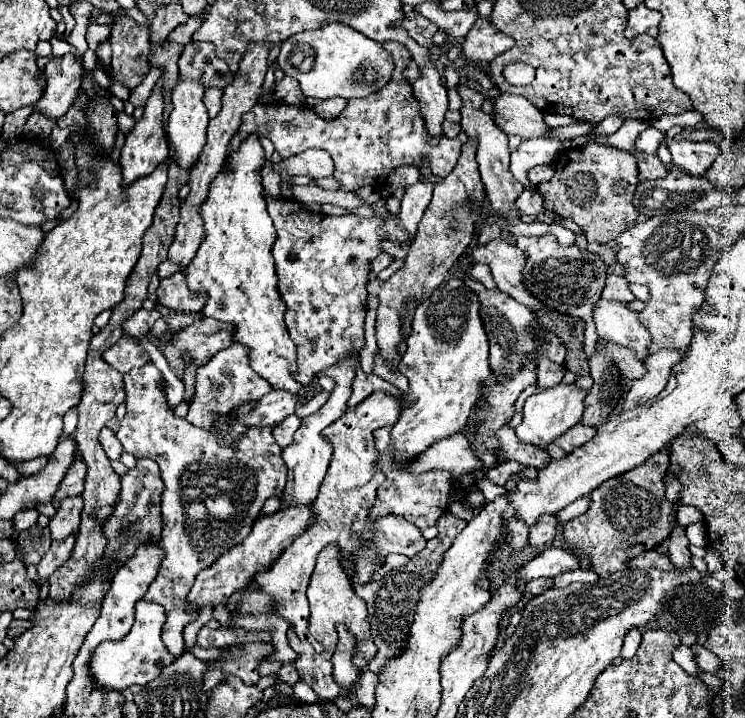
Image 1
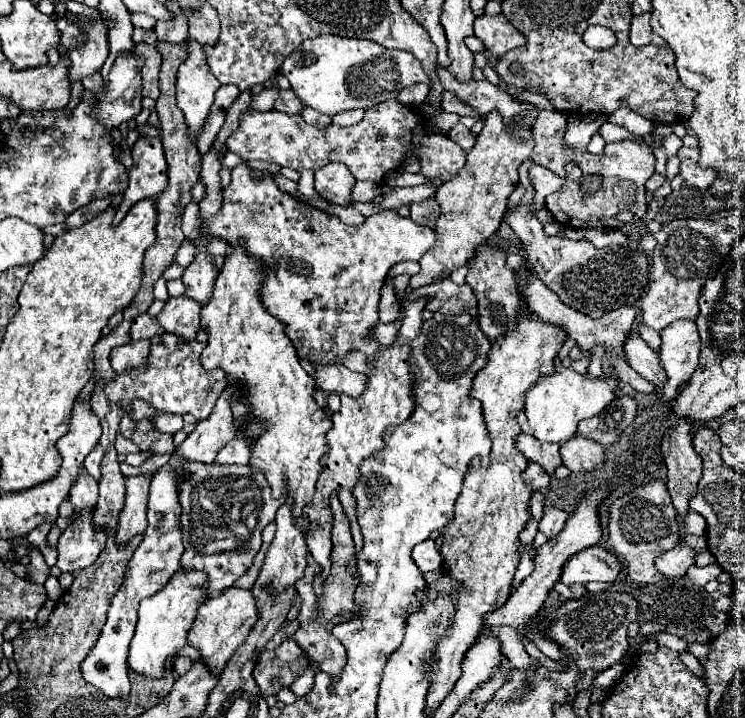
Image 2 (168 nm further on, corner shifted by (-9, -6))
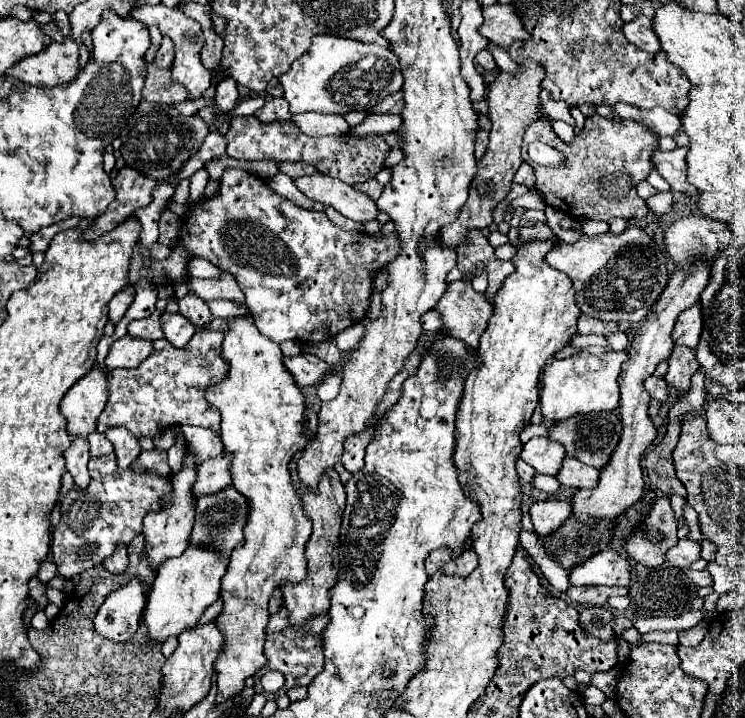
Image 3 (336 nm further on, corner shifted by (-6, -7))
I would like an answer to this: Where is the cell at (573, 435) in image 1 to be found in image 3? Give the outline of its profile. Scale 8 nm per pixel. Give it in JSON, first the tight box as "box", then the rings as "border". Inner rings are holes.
{"box":[556,456,600,488],"border":[[[566,456],[562,462],[560,472],[556,474],[560,484],[572,486],[572,488],[594,488],[600,478],[600,470],[592,468],[588,464],[582,464],[580,460]]]}

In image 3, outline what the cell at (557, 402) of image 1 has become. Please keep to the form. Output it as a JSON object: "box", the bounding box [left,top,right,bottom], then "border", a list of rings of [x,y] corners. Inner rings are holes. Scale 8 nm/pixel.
{"box":[540,350,628,426],"border":[[[606,350],[602,354],[580,352],[564,360],[550,360],[544,366],[540,382],[540,410],[546,426],[566,422],[576,414],[590,414],[598,410],[614,410],[620,404],[620,366],[628,354]]]}

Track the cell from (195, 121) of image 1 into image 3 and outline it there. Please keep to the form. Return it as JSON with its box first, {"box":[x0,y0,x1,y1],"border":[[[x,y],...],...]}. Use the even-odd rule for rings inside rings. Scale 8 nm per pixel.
{"box":[130,4,212,100],"border":[[[164,4],[158,6],[134,6],[130,16],[134,16],[134,20],[142,22],[142,24],[154,24],[160,28],[160,32],[164,36],[170,36],[174,42],[174,50],[176,50],[176,58],[172,64],[172,80],[182,84],[188,90],[188,100],[198,100],[202,98],[202,94],[210,88],[212,84],[212,74],[204,68],[204,64],[200,62],[200,50],[204,46],[204,36],[202,36],[202,28],[198,22],[194,22],[192,18],[184,16],[184,12],[180,8],[168,8]]]}

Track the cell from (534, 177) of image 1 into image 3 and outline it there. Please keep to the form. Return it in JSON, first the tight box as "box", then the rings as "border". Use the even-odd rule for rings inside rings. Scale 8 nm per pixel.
{"box":[514,164,536,188],"border":[[[522,164],[514,176],[514,182],[520,182],[520,184],[526,184],[528,188],[534,188],[536,186],[536,180],[534,180],[534,168],[530,164]]]}

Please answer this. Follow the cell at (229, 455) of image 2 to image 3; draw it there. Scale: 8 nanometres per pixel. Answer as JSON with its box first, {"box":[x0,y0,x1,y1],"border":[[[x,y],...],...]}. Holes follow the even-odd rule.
{"box":[194,452,230,496],"border":[[[222,452],[222,456],[214,456],[214,460],[206,460],[206,464],[200,464],[198,480],[194,484],[194,496],[218,492],[230,482],[230,456]]]}

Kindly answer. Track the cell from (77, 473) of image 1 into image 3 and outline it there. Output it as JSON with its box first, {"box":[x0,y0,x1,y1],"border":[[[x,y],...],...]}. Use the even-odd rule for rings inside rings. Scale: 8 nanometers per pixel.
{"box":[88,432,112,458],"border":[[[92,432],[92,434],[88,436],[88,444],[90,444],[90,456],[92,456],[92,458],[100,458],[100,456],[112,452],[112,444],[110,444],[110,442],[106,440],[106,436],[100,434],[100,432]]]}

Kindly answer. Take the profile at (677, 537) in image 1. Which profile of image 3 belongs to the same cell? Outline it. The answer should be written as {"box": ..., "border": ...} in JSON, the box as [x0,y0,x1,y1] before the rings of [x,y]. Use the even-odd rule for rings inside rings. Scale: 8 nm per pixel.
{"box":[664,346,698,398],"border":[[[676,346],[668,358],[668,372],[664,380],[670,388],[676,390],[678,398],[684,398],[690,390],[690,380],[694,372],[698,370],[698,362],[694,358],[694,352],[686,346]]]}

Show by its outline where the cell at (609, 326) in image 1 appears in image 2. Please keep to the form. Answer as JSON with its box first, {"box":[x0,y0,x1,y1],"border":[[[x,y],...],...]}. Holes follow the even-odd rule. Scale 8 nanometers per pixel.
{"box":[625,335,667,387],"border":[[[629,335],[629,339],[625,339],[625,353],[629,365],[641,377],[651,381],[655,387],[663,387],[667,383],[665,369],[661,367],[659,355],[651,347],[647,347],[647,343],[639,335]]]}

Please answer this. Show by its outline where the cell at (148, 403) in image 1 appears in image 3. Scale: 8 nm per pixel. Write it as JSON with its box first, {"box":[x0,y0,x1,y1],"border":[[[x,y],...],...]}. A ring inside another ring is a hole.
{"box":[190,484,250,560],"border":[[[232,484],[222,490],[216,492],[214,496],[200,496],[196,502],[196,516],[194,516],[194,526],[192,526],[192,534],[190,534],[190,546],[206,546],[216,550],[222,560],[230,558],[230,552],[244,542],[244,526],[250,514],[250,504],[246,500],[246,496],[242,496]]]}

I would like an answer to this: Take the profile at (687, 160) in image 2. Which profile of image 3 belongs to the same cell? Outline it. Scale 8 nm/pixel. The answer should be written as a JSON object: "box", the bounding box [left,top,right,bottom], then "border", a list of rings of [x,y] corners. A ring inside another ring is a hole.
{"box":[652,148,698,194],"border":[[[676,148],[670,152],[656,150],[652,156],[654,168],[662,174],[662,178],[672,186],[676,192],[688,192],[688,194],[698,194],[698,190],[688,184],[686,180],[686,152],[688,148]]]}

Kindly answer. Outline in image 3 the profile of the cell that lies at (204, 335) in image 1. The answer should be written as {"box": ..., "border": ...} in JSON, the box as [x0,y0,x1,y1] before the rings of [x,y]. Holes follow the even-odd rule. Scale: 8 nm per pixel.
{"box":[98,338,220,438],"border":[[[166,338],[154,340],[152,354],[140,362],[138,368],[118,368],[108,370],[108,404],[98,418],[98,432],[106,432],[110,426],[120,426],[130,430],[136,438],[154,438],[162,430],[176,424],[192,424],[220,432],[218,410],[206,402],[204,388],[216,378],[216,364],[220,362],[202,340],[192,340],[186,348],[174,348]]]}

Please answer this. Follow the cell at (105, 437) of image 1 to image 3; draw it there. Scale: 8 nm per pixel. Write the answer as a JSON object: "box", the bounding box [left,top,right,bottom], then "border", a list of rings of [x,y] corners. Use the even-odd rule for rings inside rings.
{"box":[106,428,142,470],"border":[[[108,428],[106,438],[114,444],[114,454],[118,458],[118,468],[126,470],[142,452],[138,440],[126,432],[126,428]]]}

